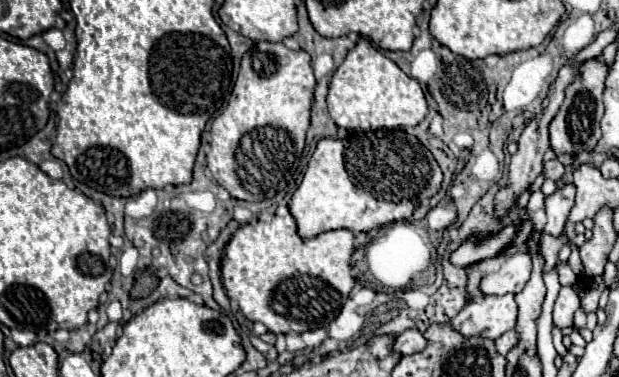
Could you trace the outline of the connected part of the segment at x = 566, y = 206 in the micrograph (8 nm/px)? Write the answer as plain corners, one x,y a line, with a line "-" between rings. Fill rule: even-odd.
564,184
554,194
546,196
544,206
546,206
544,232
552,236
560,236
560,232
564,230
564,222
574,206
574,184

